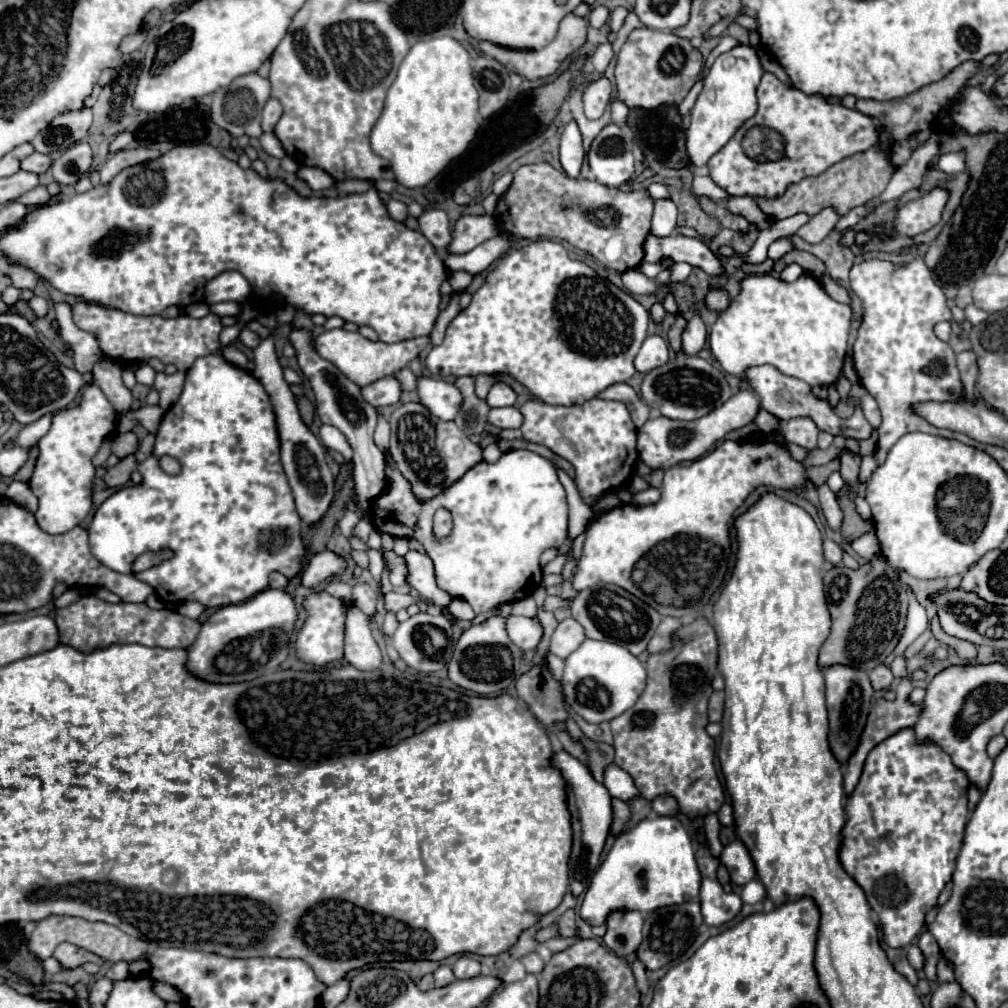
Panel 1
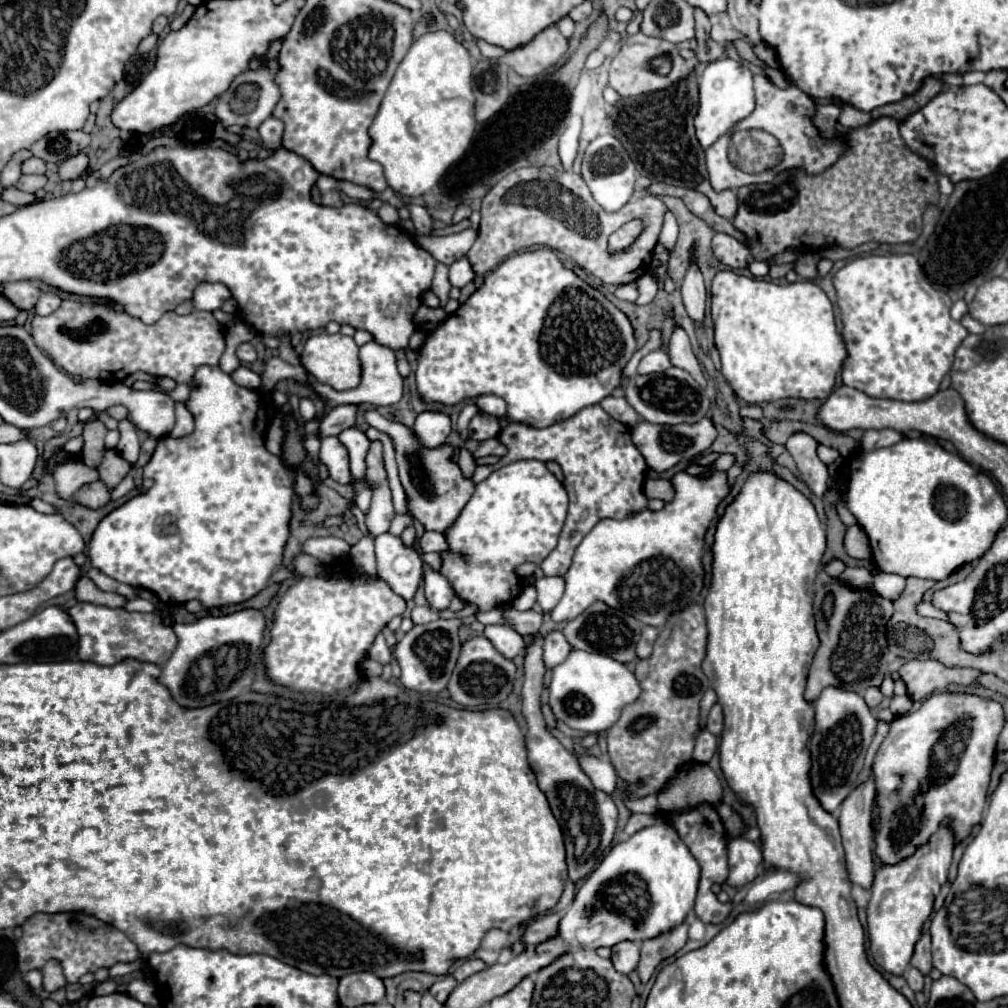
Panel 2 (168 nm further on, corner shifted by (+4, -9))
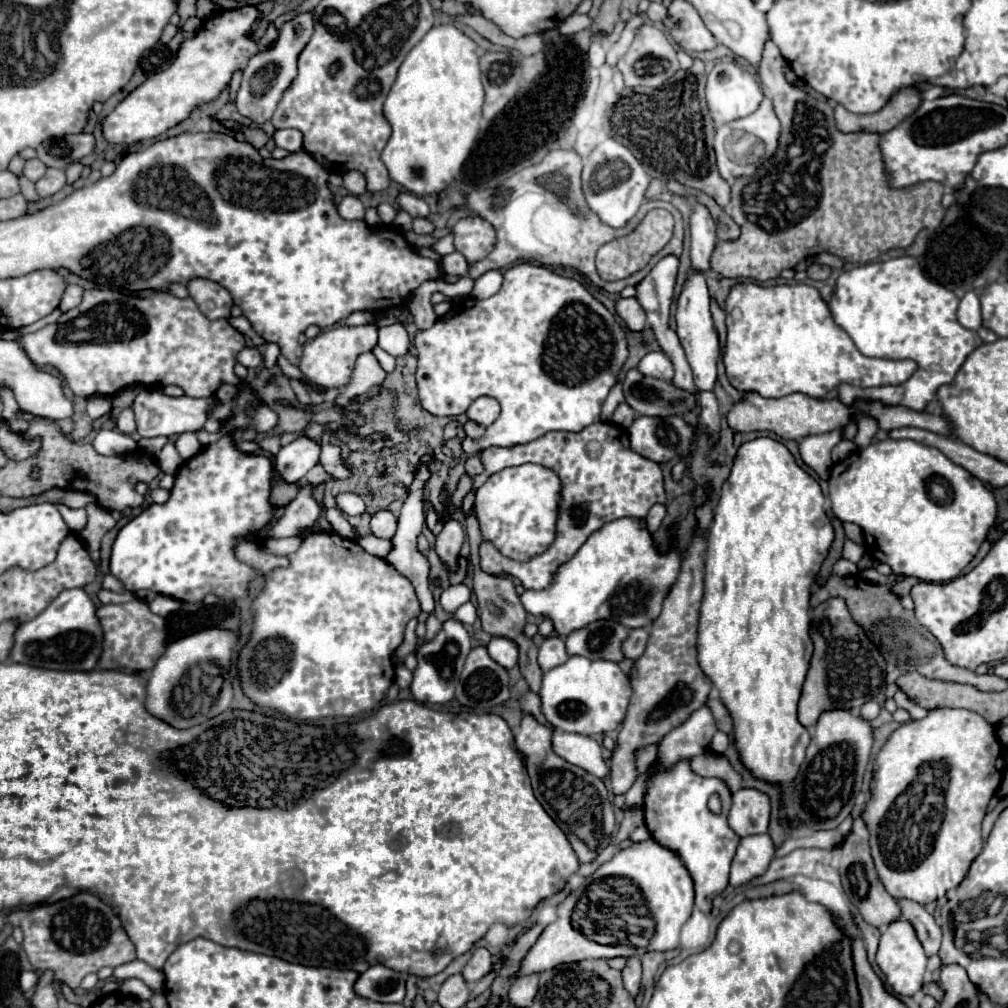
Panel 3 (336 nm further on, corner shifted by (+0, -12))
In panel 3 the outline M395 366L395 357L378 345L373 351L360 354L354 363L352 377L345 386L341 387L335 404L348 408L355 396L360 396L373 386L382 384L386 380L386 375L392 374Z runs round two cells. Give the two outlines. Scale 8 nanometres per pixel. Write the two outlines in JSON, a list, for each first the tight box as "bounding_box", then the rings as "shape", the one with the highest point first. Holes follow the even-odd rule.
[{"bounding_box":[373,345,396,374],"shape":[[[378,345],[375,346],[373,354],[378,359],[380,367],[383,368],[383,370],[385,370],[387,374],[392,374],[396,366],[395,357],[391,354],[388,354],[386,350],[383,350],[383,348],[380,348],[380,346]]]},{"bounding_box":[335,351,388,408],"shape":[[[373,351],[360,354],[354,363],[352,377],[345,386],[341,387],[340,394],[336,396],[335,404],[342,408],[348,408],[355,396],[360,396],[373,386],[382,384],[386,380],[386,375],[388,374],[380,367]]]}]

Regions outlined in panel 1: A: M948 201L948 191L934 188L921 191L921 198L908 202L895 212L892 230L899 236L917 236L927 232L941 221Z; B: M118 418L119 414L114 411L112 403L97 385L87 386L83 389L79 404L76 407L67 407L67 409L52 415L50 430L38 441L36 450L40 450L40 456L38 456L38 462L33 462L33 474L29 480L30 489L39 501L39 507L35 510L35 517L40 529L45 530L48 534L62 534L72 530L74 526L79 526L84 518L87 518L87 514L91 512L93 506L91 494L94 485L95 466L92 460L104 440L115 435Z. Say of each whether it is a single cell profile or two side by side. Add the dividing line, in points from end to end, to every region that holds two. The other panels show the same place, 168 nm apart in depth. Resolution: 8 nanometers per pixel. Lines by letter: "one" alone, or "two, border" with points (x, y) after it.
A: one
B: one

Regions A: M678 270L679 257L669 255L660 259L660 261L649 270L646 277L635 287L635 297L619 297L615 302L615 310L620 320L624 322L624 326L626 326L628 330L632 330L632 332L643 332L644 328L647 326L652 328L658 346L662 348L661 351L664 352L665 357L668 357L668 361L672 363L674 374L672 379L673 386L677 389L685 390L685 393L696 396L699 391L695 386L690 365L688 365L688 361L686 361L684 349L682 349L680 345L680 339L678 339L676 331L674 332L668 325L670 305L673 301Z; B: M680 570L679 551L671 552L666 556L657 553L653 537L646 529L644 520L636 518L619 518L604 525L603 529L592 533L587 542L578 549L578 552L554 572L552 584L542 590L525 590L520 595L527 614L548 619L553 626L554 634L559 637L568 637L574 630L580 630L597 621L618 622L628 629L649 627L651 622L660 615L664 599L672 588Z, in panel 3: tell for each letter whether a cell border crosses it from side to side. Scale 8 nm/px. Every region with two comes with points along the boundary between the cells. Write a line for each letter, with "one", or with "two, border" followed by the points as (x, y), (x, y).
A: two, border (635, 297), (643, 309), (648, 325)
B: one

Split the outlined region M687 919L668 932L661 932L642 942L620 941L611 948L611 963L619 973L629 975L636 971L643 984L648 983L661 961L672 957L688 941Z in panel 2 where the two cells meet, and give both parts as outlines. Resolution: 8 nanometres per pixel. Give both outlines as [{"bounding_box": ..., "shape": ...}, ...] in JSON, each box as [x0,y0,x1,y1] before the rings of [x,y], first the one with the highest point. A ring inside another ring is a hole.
[{"bounding_box":[635,919,689,984],"shape":[[[685,919],[681,925],[671,928],[668,932],[661,932],[658,936],[640,942],[640,958],[635,971],[643,984],[650,981],[661,961],[672,957],[686,945],[688,930],[689,924]]]},{"bounding_box":[611,941,641,975],"shape":[[[620,941],[611,948],[611,963],[619,973],[629,975],[636,970],[640,958],[641,944],[636,941]]]}]

